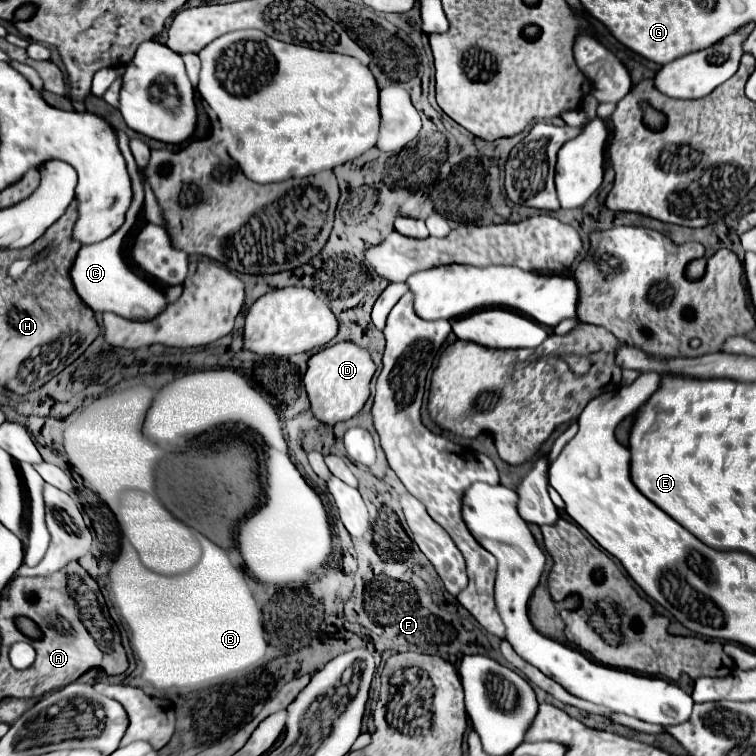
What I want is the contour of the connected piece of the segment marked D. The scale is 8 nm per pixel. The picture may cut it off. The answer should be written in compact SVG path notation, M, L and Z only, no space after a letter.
M343 341L313 353L307 361L307 373L303 377L313 415L327 425L335 425L337 421L345 421L357 415L369 397L369 381L373 373L375 363L371 361L369 353L355 343Z

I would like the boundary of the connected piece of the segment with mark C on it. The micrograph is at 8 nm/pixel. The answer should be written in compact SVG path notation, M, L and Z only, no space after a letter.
M131 179L131 185L133 185L133 201L131 201L129 211L125 215L125 223L113 235L109 235L109 239L103 239L101 243L91 243L91 245L81 247L69 275L71 275L71 281L75 285L77 295L93 311L99 311L99 313L111 311L111 313L117 313L117 315L125 313L123 315L125 319L147 321L147 319L153 319L155 315L159 315L165 309L167 299L165 299L163 291L157 291L151 283L145 281L143 275L135 273L135 269L131 269L131 265L121 255L123 239L131 231L131 227L135 225L135 219L139 215L141 205L143 205L143 181Z

